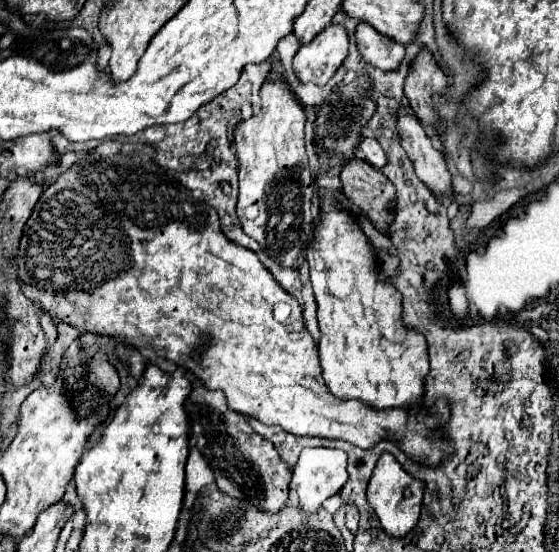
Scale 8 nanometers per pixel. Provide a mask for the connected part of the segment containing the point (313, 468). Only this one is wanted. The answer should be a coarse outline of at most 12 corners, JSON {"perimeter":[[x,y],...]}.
{"perimeter":[[305,449],[289,489],[305,513],[347,483],[347,453]]}

